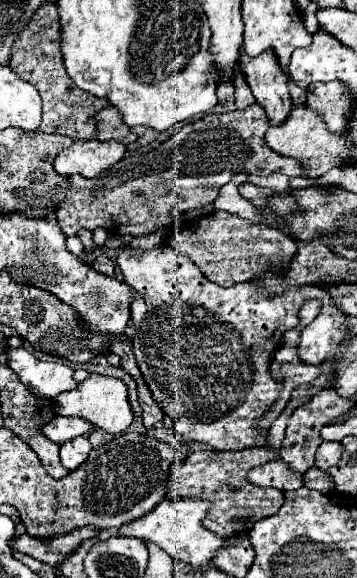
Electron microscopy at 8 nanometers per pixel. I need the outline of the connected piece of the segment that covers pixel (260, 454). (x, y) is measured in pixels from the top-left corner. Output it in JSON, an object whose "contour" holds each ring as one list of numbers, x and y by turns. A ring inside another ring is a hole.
{"contour":[[245,448,245,450,237,450,237,452,191,452,183,464,175,464,175,466,173,466,173,472,171,472,169,482,167,482,167,496,169,496,169,498,181,498,181,496,197,496,197,498,207,498,207,500,212,502,212,505,210,511,203,520,203,525,206,528,213,530,213,532,217,532,217,534,221,534,221,536,229,536,229,534,233,534,233,532,247,532,247,530,249,530,249,528,251,528,256,521,275,514,275,512,279,510,285,501,284,492,272,487,259,487,251,484,247,480,247,472,249,472,251,468,255,468,255,466,259,466,259,464,267,464,267,462,271,462,271,460,277,460,277,458,279,458,279,454,277,454,273,448],[232,516,233,518,235,518,235,516,237,516,237,518,253,518,253,522,251,522,251,526,245,526,245,524,243,524,243,526,225,526,225,524,229,524,229,520,231,520]]}

